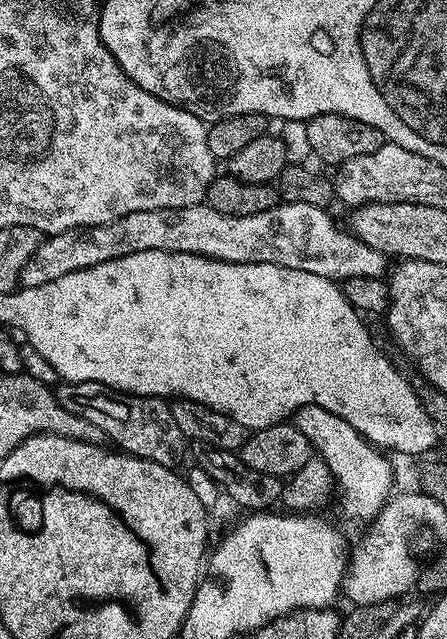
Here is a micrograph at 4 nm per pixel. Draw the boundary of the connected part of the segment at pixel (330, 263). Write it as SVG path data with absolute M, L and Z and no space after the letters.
M294 199L292 204L282 202L271 210L263 210L250 216L228 216L202 202L186 208L160 208L159 210L139 210L135 214L127 214L123 218L100 224L94 228L75 228L72 232L60 232L42 239L39 249L27 262L21 275L22 287L35 286L51 282L55 278L63 278L63 274L71 274L75 270L90 268L108 260L114 260L127 254L135 254L139 250L167 250L168 252L186 252L196 256L206 256L212 260L235 262L236 264L278 264L291 270L307 270L307 274L319 274L328 280L344 282L356 276L384 277L385 253L367 246L352 232L341 228L328 216L329 213L319 205L308 205Z

